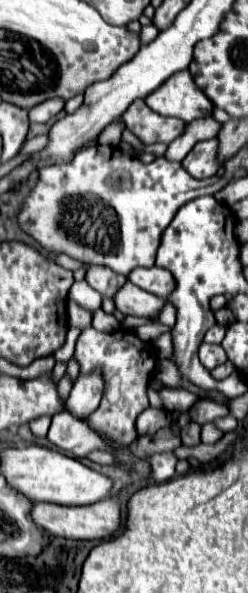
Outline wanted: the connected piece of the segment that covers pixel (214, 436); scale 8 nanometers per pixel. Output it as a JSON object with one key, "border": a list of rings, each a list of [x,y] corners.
{"border":[[[207,422],[203,424],[203,430],[201,430],[201,442],[203,444],[215,444],[223,438],[223,432],[215,426],[215,422]]]}

